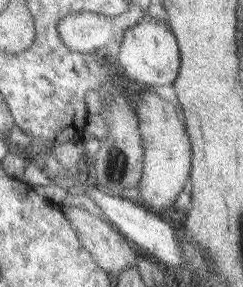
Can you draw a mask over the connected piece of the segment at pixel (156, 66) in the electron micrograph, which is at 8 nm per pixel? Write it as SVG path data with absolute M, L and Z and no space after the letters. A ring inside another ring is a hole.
M156 16L144 17L134 27L126 29L120 40L117 68L122 74L136 83L142 83L149 87L174 83L174 79L178 77L181 57L176 36L170 30L166 20Z

